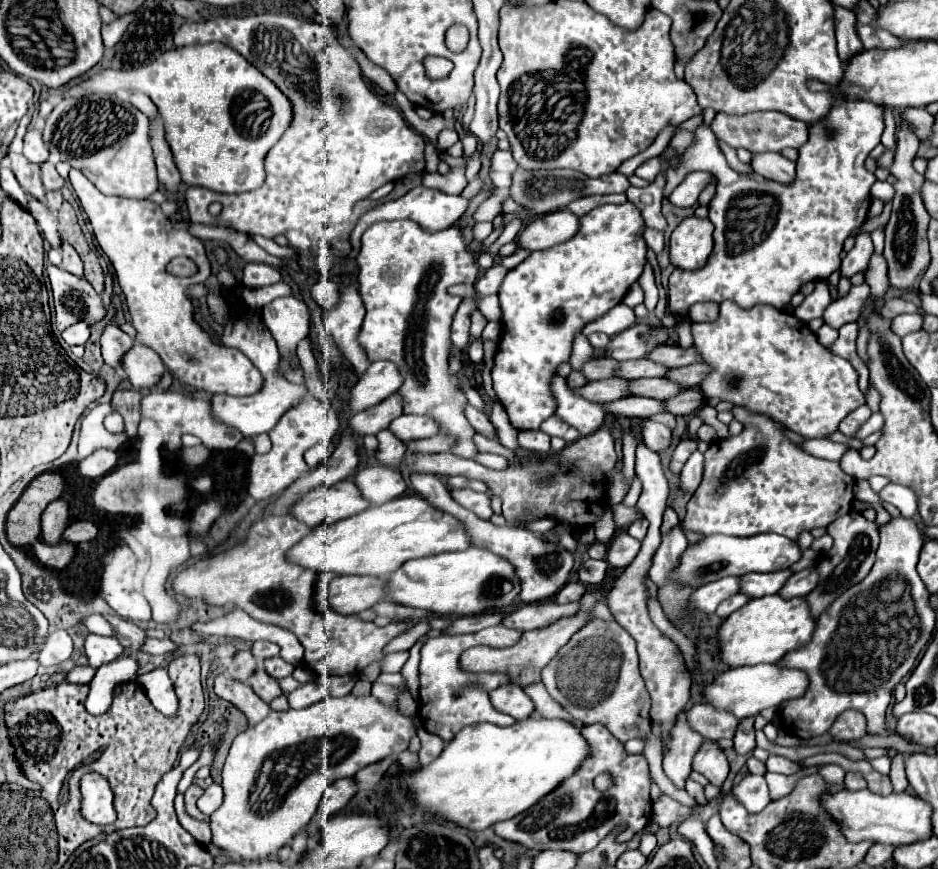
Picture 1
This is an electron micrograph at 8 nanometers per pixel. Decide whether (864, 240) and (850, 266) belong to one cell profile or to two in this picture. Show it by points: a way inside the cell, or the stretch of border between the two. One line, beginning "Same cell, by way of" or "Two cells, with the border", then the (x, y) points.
Same cell, by way of (852, 267)

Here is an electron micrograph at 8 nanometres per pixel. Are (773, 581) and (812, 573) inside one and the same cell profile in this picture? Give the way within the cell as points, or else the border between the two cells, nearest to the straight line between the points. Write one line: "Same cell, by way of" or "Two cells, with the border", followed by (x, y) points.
Two cells, with the border (779, 594), (779, 591), (783, 587), (785, 587), (786, 582), (790, 579), (790, 576), (792, 576), (793, 573)

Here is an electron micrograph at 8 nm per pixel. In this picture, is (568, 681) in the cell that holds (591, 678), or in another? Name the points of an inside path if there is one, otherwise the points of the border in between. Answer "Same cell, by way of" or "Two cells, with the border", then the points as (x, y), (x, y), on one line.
Same cell, by way of (580, 678)

